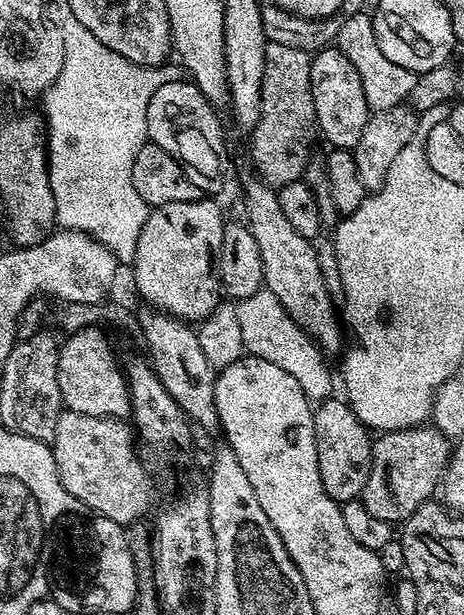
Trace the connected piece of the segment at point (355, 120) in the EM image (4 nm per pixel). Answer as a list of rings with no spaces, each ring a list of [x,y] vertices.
[[[329,48],[320,50],[311,55],[312,63],[310,64],[310,84],[312,85],[312,99],[314,100],[314,112],[316,117],[314,119],[315,125],[319,128],[320,125],[320,134],[325,138],[329,143],[329,147],[335,148],[337,150],[352,150],[358,144],[358,136],[362,136],[362,128],[366,128],[370,117],[370,96],[362,88],[362,80],[358,76],[358,68],[354,68],[354,64],[350,64],[350,60],[346,60],[346,56],[342,56],[342,52],[335,48]]]

